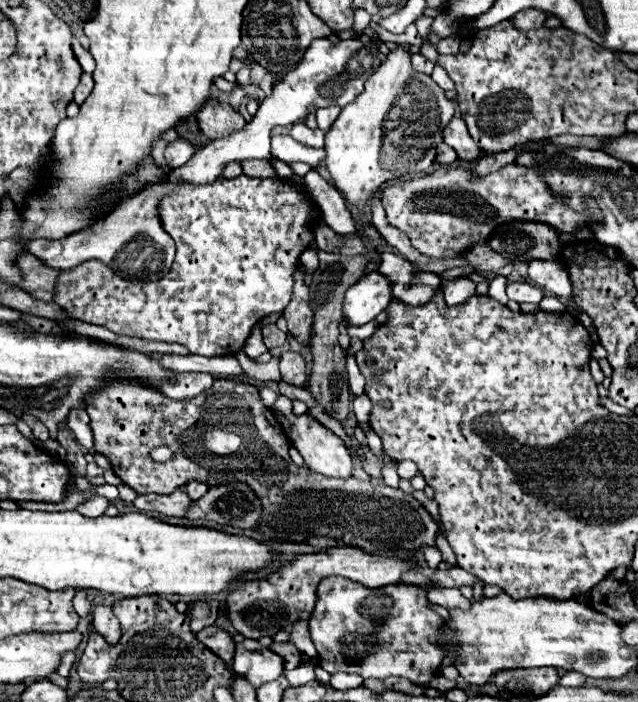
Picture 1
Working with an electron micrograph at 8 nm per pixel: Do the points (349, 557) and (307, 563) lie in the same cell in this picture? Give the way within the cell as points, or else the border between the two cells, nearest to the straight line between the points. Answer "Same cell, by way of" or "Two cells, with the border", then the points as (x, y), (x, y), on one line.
Same cell, by way of (324, 558)

